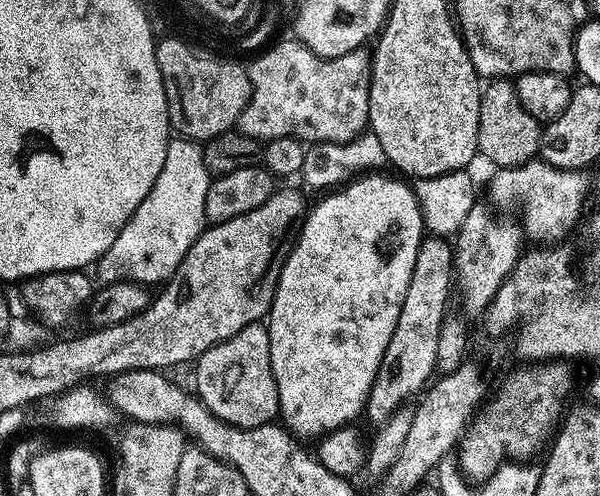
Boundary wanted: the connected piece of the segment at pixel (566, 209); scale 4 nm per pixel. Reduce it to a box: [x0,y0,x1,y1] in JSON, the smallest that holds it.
[496,160,580,244]

